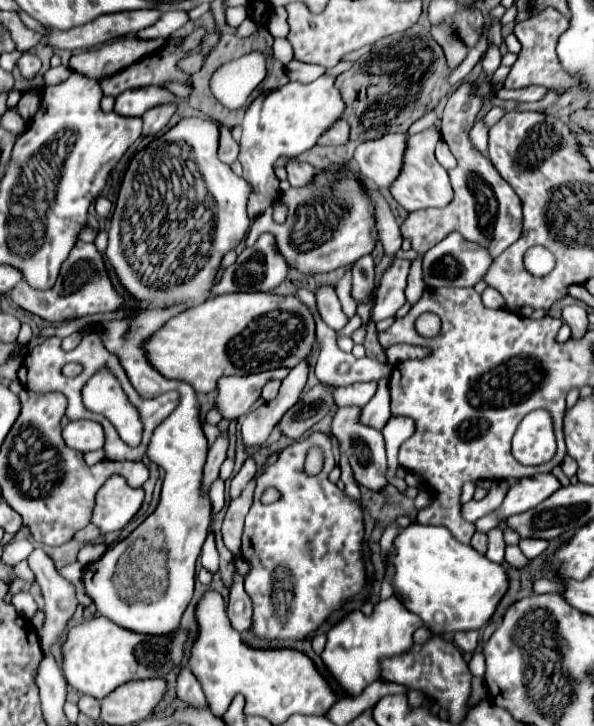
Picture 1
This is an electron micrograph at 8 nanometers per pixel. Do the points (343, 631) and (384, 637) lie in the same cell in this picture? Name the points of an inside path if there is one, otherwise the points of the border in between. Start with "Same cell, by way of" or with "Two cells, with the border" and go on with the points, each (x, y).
Same cell, by way of (354, 618)

